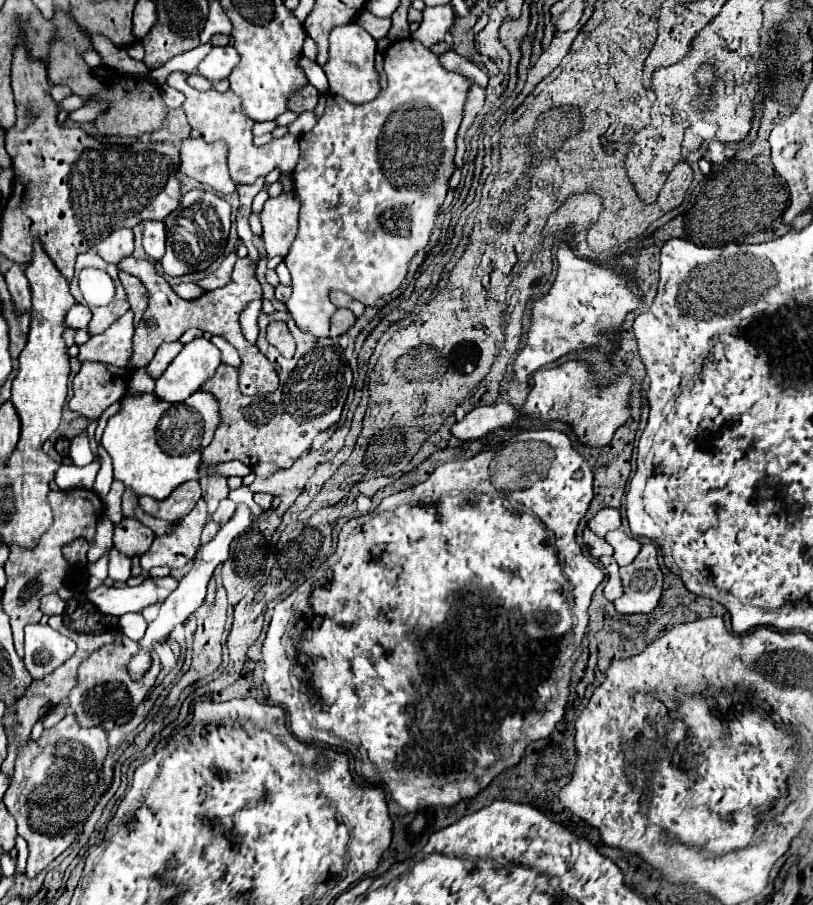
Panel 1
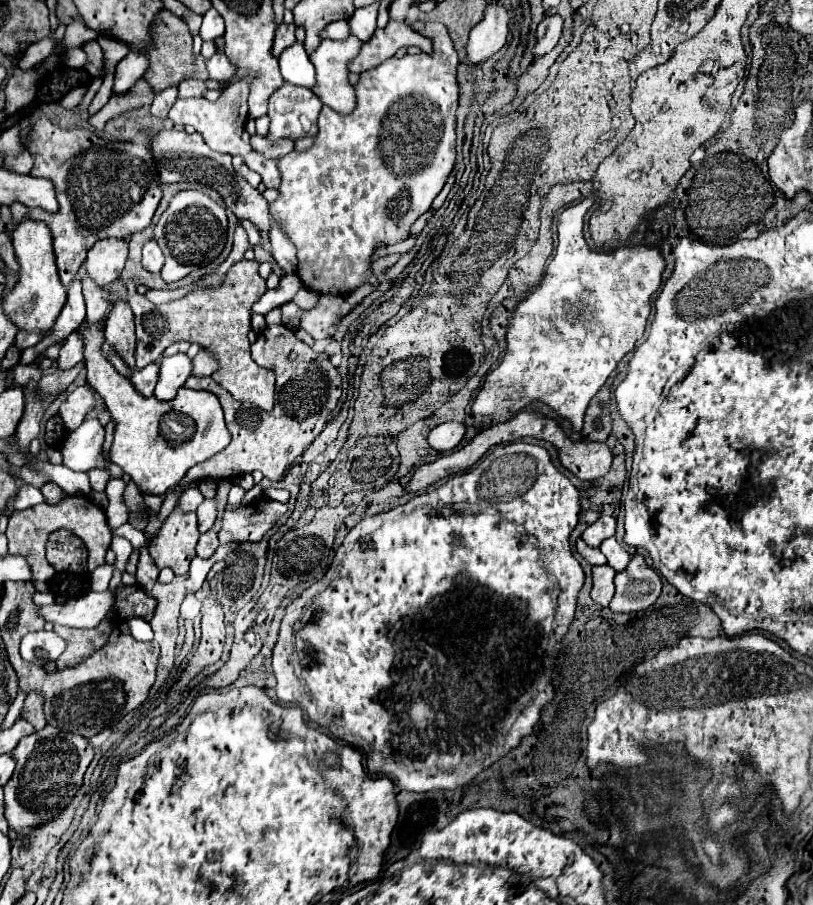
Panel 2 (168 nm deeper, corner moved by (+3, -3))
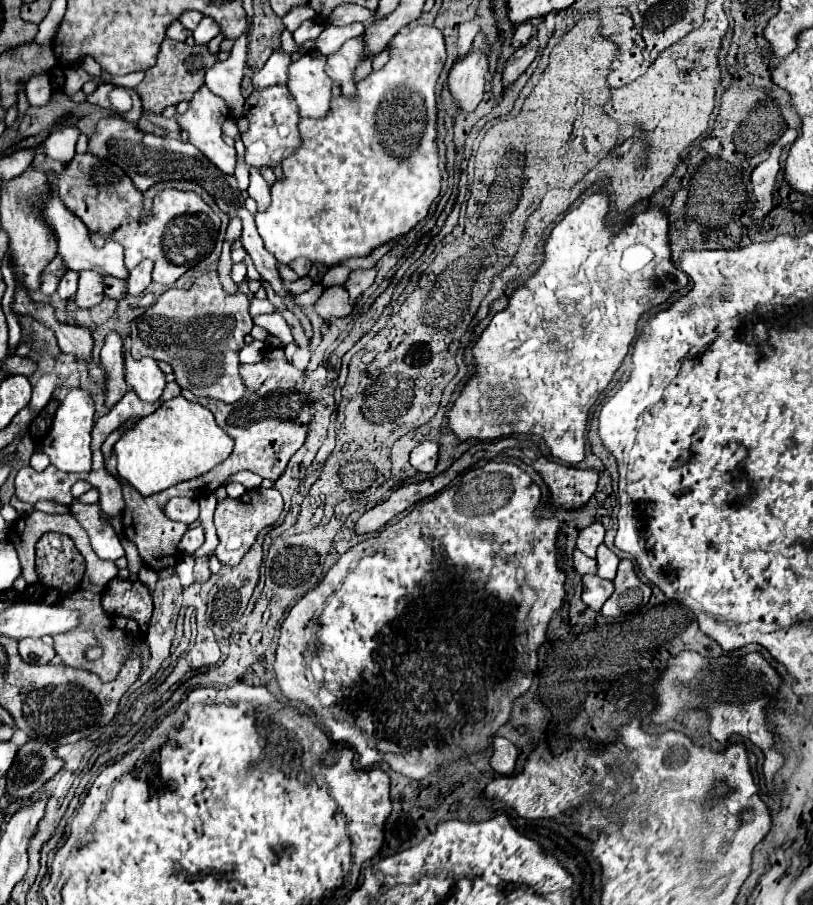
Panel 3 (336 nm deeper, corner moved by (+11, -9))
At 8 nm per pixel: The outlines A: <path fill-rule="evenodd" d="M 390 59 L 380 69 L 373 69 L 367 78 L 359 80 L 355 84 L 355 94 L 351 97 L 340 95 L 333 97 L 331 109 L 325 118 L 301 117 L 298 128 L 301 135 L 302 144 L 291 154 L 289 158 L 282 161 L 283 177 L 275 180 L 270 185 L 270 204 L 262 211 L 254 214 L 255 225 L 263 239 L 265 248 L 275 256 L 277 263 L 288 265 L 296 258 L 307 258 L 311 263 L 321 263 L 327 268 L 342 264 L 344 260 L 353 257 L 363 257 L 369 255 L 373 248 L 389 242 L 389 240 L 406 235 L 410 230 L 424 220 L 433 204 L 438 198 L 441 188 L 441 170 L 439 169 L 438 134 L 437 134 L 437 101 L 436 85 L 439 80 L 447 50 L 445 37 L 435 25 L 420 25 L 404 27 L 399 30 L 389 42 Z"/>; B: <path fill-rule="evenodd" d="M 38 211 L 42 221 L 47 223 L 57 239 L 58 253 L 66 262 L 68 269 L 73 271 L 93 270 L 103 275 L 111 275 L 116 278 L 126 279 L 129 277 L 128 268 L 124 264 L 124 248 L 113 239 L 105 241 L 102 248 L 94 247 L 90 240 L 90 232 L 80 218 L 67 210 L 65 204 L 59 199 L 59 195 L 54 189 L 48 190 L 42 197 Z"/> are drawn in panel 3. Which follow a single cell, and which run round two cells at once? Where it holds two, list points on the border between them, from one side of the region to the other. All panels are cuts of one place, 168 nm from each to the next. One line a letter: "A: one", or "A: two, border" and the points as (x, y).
A: one
B: one

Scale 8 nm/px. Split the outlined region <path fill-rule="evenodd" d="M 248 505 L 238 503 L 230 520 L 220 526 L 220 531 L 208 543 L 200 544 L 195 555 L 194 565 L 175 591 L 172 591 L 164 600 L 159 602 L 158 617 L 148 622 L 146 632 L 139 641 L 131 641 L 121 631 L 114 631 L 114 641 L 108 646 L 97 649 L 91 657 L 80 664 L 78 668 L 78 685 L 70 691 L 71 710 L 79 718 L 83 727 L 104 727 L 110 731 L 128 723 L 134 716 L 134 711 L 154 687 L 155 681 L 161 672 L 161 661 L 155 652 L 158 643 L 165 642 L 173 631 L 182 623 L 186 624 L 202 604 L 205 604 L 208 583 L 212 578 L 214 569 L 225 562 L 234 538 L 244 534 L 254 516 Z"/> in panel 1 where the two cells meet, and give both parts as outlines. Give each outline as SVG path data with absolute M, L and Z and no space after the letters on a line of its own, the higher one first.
M238 503L235 505L235 511L230 520L225 525L220 526L220 531L216 533L214 538L208 543L200 544L200 548L195 555L194 565L190 569L190 572L186 574L183 579L180 579L179 585L175 591L172 591L164 600L159 602L160 609L158 617L152 622L148 622L146 632L142 639L137 641L137 652L128 661L127 669L129 676L132 680L138 682L142 680L143 676L146 675L153 663L153 652L158 643L165 642L173 631L176 631L182 623L186 624L188 619L193 616L202 604L205 604L205 597L207 594L208 583L212 578L214 569L220 564L225 562L229 556L229 550L234 538L238 538L239 535L244 534L247 531L250 524L253 523L254 516L248 509L248 505L244 503Z
M114 631L114 641L97 649L91 657L78 668L78 685L70 691L71 710L79 718L83 727L104 727L110 731L128 723L134 711L154 687L161 672L159 655L153 652L153 663L142 680L132 680L127 664L137 652L137 642L131 641L121 631Z

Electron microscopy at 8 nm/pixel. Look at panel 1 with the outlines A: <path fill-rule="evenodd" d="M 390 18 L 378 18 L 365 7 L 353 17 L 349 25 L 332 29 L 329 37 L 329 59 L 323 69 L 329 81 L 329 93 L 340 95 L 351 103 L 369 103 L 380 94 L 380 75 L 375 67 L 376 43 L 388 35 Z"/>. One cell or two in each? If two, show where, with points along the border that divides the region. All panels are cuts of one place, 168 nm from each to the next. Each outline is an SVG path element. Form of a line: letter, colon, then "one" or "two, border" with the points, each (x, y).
A: two, border (352, 22), (359, 24), (375, 40)

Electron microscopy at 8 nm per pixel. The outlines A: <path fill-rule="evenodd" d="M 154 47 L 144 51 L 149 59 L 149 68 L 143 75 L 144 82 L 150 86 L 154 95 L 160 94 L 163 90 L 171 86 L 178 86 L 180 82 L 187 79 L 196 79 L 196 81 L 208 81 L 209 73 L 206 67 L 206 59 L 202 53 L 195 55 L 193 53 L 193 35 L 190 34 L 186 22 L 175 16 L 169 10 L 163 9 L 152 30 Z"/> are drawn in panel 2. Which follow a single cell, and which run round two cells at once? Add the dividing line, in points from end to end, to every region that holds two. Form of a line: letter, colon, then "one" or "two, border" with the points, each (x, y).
A: one

